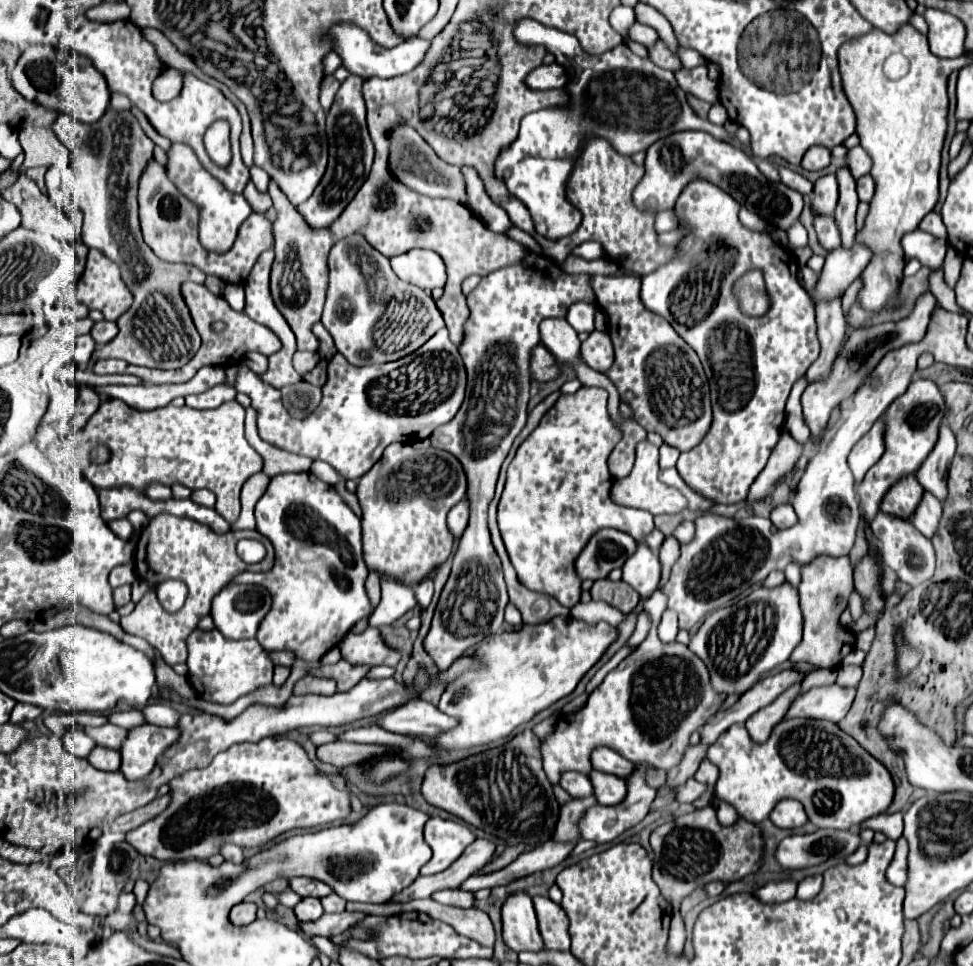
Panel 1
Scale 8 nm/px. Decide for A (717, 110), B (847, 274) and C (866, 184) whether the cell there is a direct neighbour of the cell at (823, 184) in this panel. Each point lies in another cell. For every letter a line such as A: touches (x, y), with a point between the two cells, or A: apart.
A: apart
B: apart
C: apart

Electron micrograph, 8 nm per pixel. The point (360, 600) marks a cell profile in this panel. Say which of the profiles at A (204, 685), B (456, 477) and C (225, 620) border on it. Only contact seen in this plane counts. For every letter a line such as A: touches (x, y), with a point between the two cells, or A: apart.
A: touches (262, 645)
B: touches (361, 545)
C: touches (267, 590)

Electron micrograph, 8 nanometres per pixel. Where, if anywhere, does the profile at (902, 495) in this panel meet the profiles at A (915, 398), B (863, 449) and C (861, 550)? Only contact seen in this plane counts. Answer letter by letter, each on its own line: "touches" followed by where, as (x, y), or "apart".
A: touches (891, 488)
B: apart
C: apart

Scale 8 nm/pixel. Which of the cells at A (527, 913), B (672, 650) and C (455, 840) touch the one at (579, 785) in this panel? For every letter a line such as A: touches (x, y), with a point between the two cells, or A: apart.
A: apart
B: touches (574, 771)
C: apart

